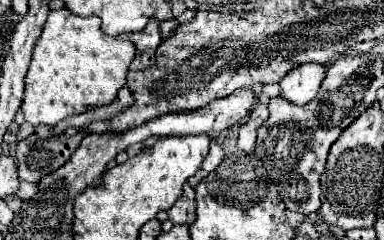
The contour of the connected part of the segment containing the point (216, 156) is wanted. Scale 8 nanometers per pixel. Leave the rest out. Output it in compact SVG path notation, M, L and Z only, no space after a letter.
M212 139L212 143L210 143L210 151L208 151L206 159L202 161L200 169L188 179L188 185L196 187L196 185L198 185L208 173L212 173L222 161L224 161L224 149L222 149L222 145L220 145L216 139Z

